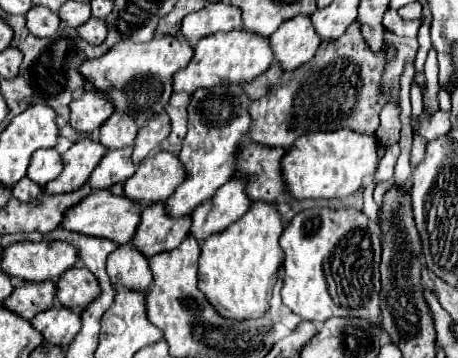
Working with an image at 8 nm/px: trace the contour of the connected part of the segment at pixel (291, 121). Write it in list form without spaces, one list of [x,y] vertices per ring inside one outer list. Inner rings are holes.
[[[353,22],[343,36],[335,42],[321,42],[311,62],[293,72],[285,72],[261,100],[251,104],[253,126],[249,138],[265,144],[289,150],[295,138],[317,130],[359,130],[363,134],[375,134],[379,128],[379,114],[387,102],[399,104],[399,80],[405,70],[405,62],[417,54],[417,38],[401,38],[385,28],[383,48],[373,52],[359,30],[359,22]],[[389,48],[395,48],[393,60],[387,60]]]

